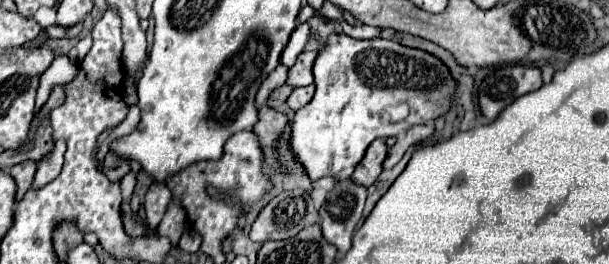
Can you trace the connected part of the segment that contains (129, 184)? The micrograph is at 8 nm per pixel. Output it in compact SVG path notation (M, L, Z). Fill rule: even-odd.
M129 172L120 180L123 201L130 199L130 196L134 192L136 182L136 175L133 172Z

